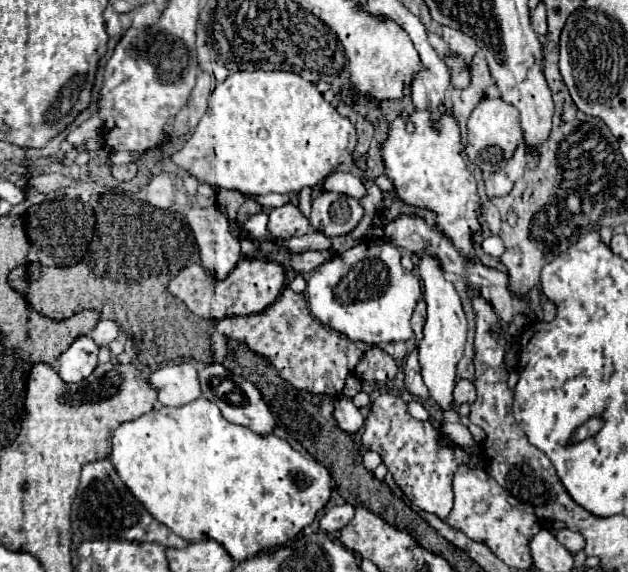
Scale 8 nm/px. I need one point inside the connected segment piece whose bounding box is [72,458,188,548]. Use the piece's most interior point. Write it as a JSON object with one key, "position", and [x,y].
{"position":[104,508]}

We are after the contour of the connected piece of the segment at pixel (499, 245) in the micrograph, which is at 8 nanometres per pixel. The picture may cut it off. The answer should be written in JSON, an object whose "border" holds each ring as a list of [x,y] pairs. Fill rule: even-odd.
{"border":[[[490,236],[490,238],[486,238],[486,240],[482,242],[482,248],[484,248],[484,252],[488,252],[488,254],[494,256],[494,258],[500,258],[500,256],[504,254],[504,250],[506,250],[506,246],[504,246],[504,242],[502,242],[500,236]]]}

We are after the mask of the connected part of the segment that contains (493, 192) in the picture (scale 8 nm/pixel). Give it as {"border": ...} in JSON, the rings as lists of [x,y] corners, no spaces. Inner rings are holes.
{"border":[[[492,172],[486,178],[488,196],[506,196],[512,190],[512,182],[504,172]]]}

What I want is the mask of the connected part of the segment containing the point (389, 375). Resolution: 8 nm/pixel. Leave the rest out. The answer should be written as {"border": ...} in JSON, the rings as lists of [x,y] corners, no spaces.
{"border":[[[372,346],[370,350],[366,350],[354,370],[354,374],[366,382],[388,382],[396,376],[396,372],[398,372],[398,366],[394,358],[388,356],[378,346]]]}

